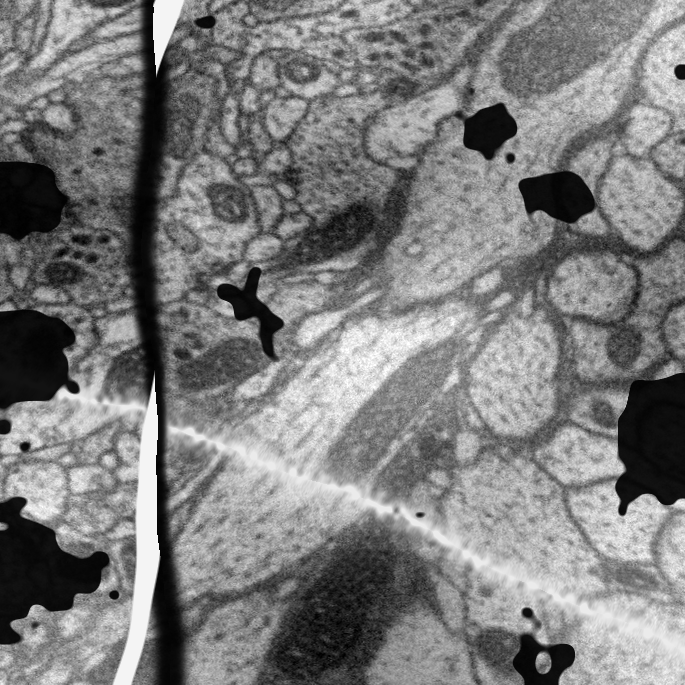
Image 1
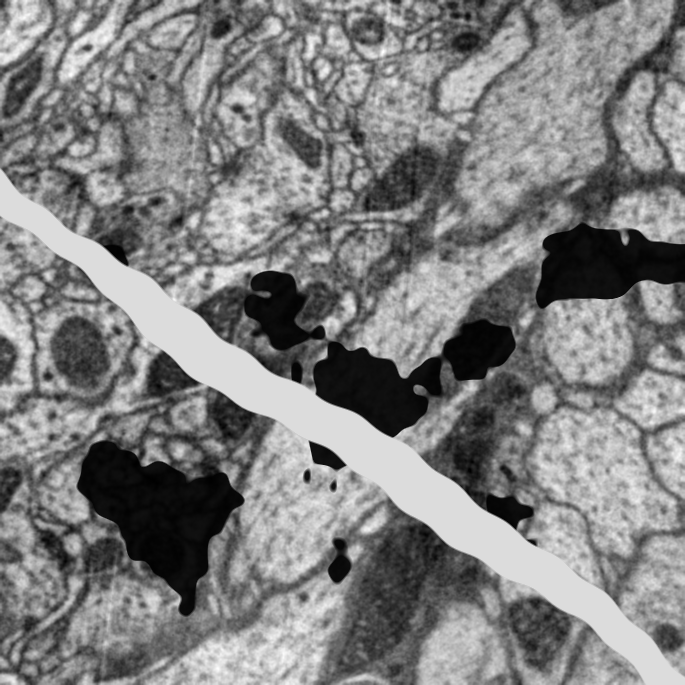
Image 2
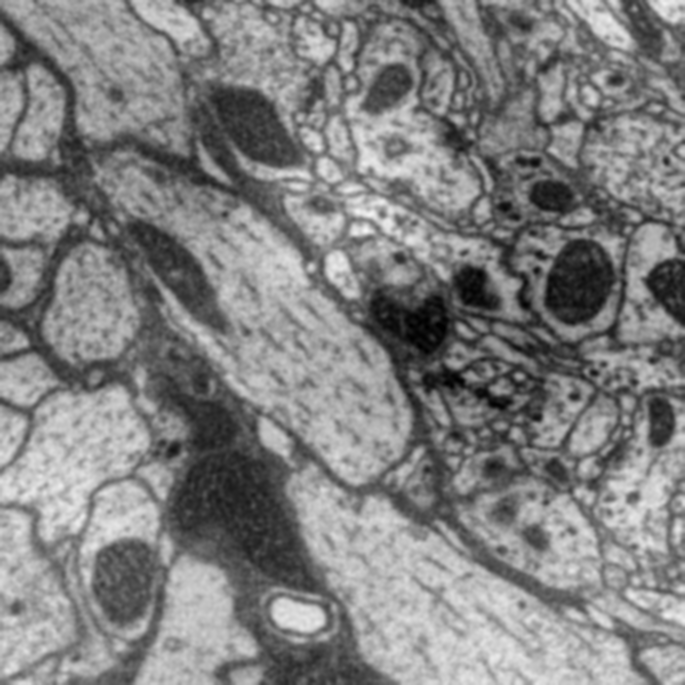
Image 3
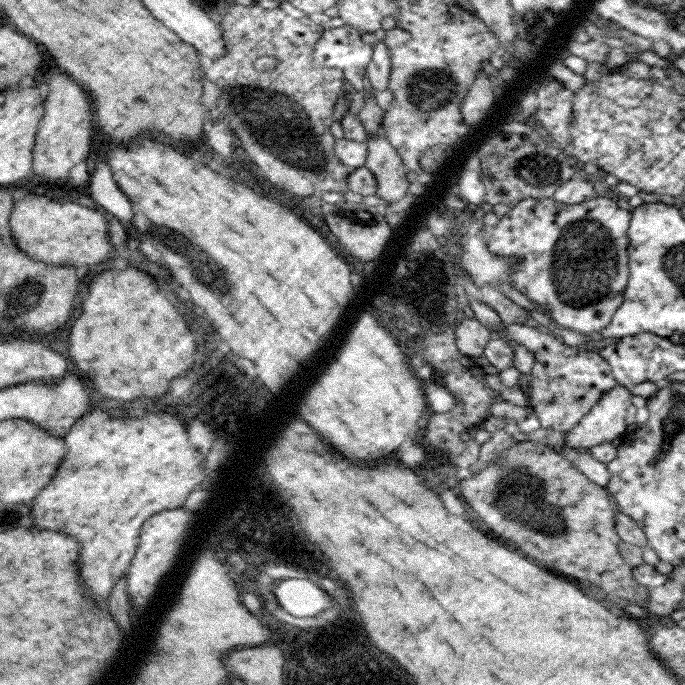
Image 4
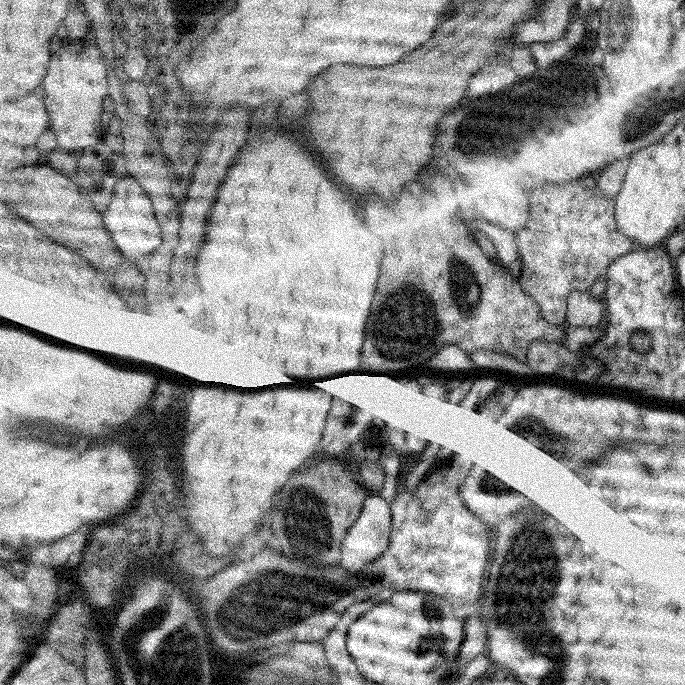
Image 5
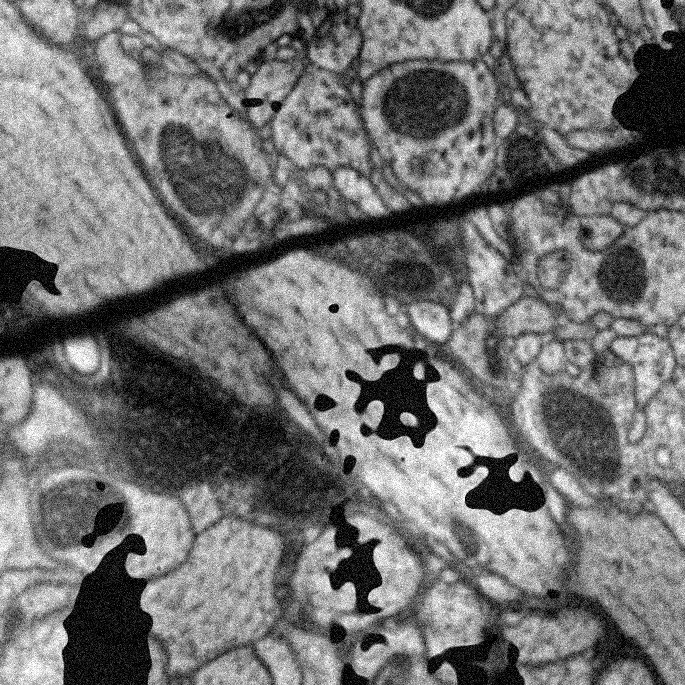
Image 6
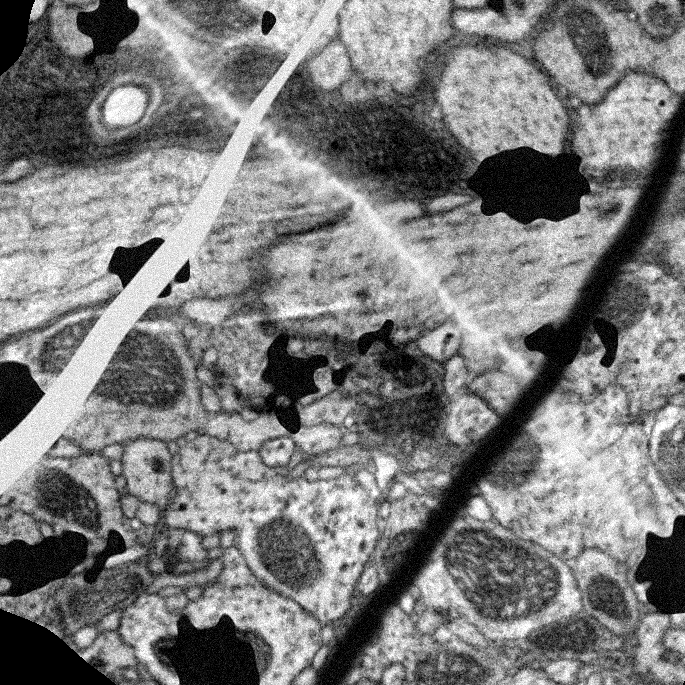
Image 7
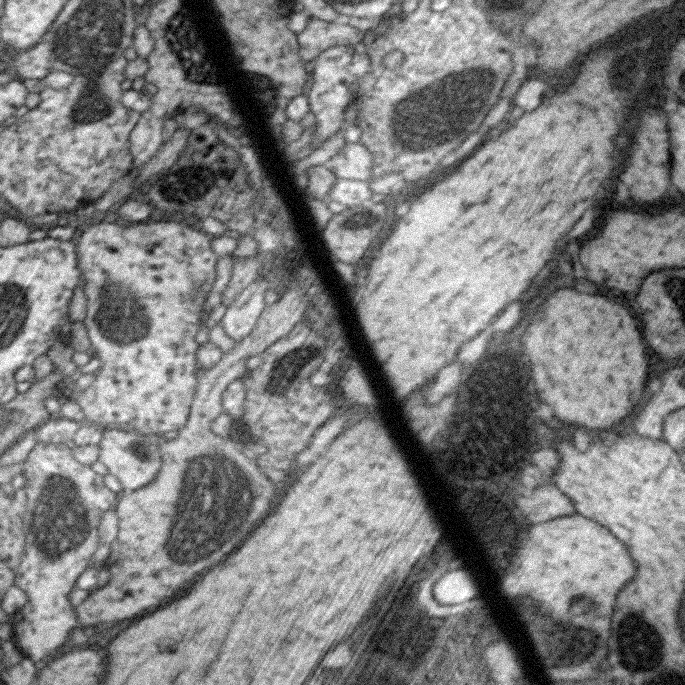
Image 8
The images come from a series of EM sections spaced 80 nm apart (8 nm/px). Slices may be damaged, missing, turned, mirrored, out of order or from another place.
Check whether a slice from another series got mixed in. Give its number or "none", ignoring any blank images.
5

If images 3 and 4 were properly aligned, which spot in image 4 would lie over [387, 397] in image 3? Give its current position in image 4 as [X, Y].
[403, 384]

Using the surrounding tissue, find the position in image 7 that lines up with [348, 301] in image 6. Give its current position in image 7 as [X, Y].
[353, 319]

